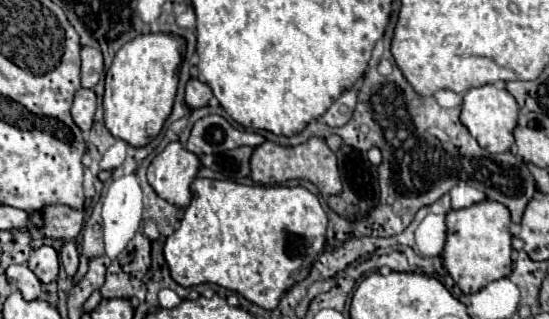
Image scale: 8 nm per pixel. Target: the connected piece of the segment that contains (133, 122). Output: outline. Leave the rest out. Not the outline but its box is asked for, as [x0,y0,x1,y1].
[103,33,185,147]

